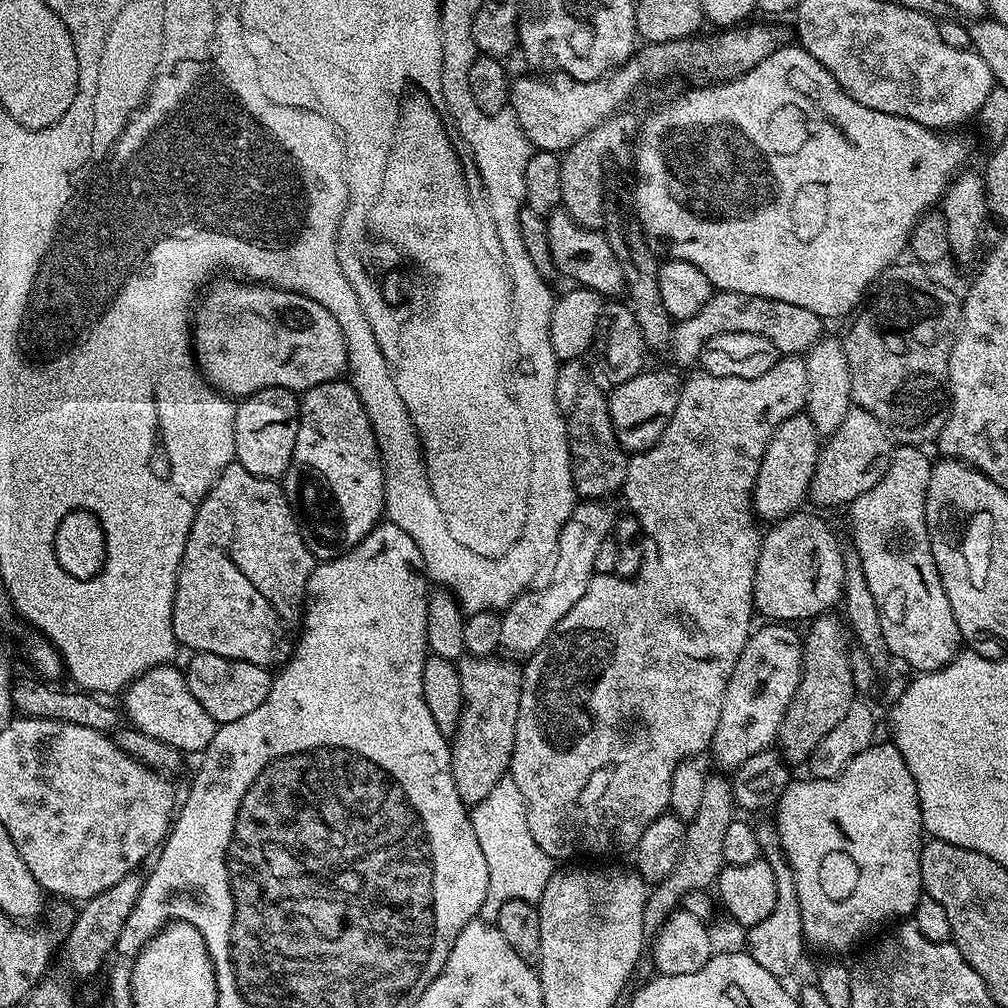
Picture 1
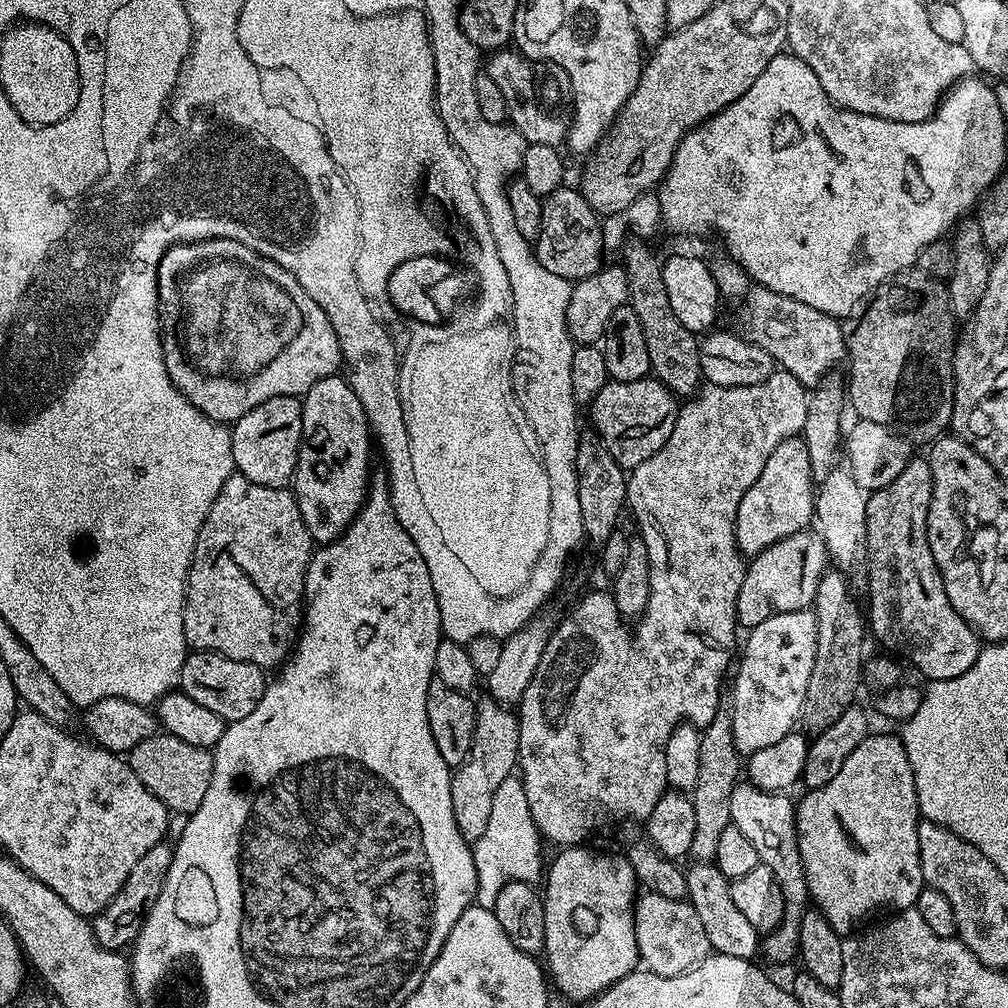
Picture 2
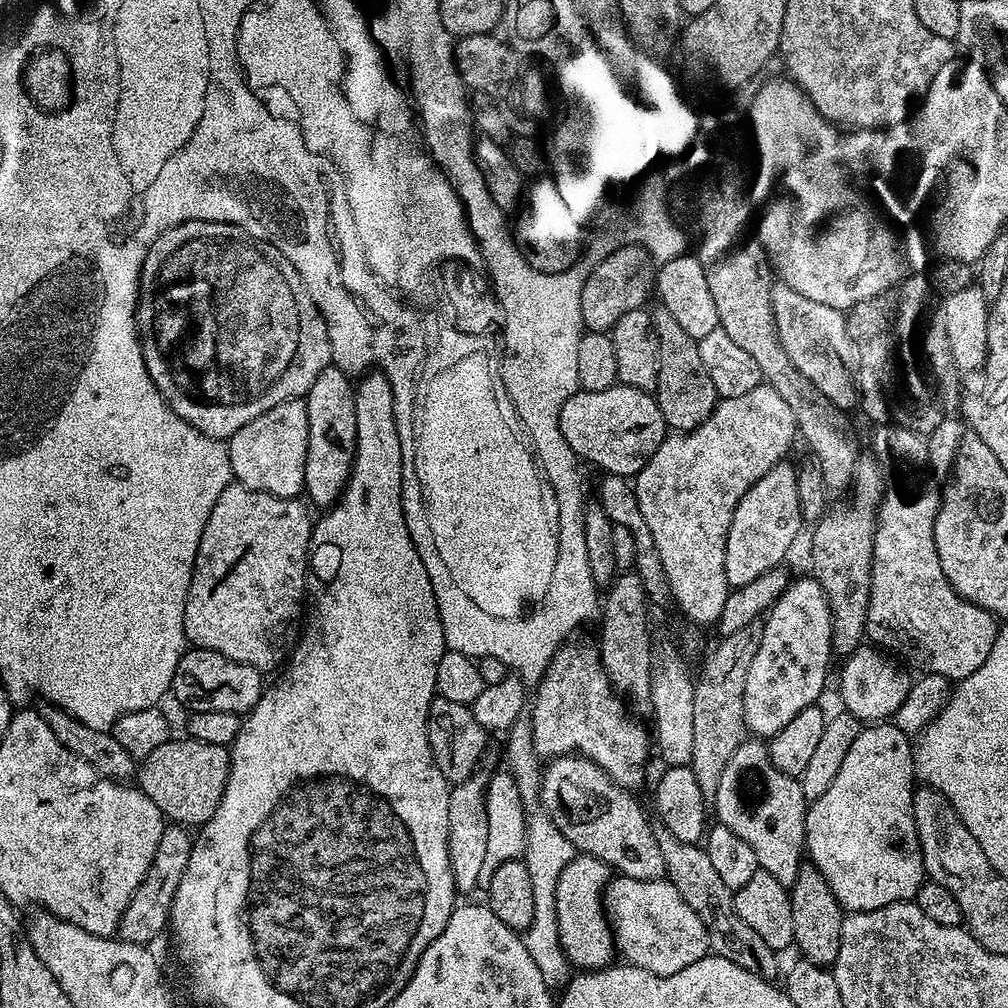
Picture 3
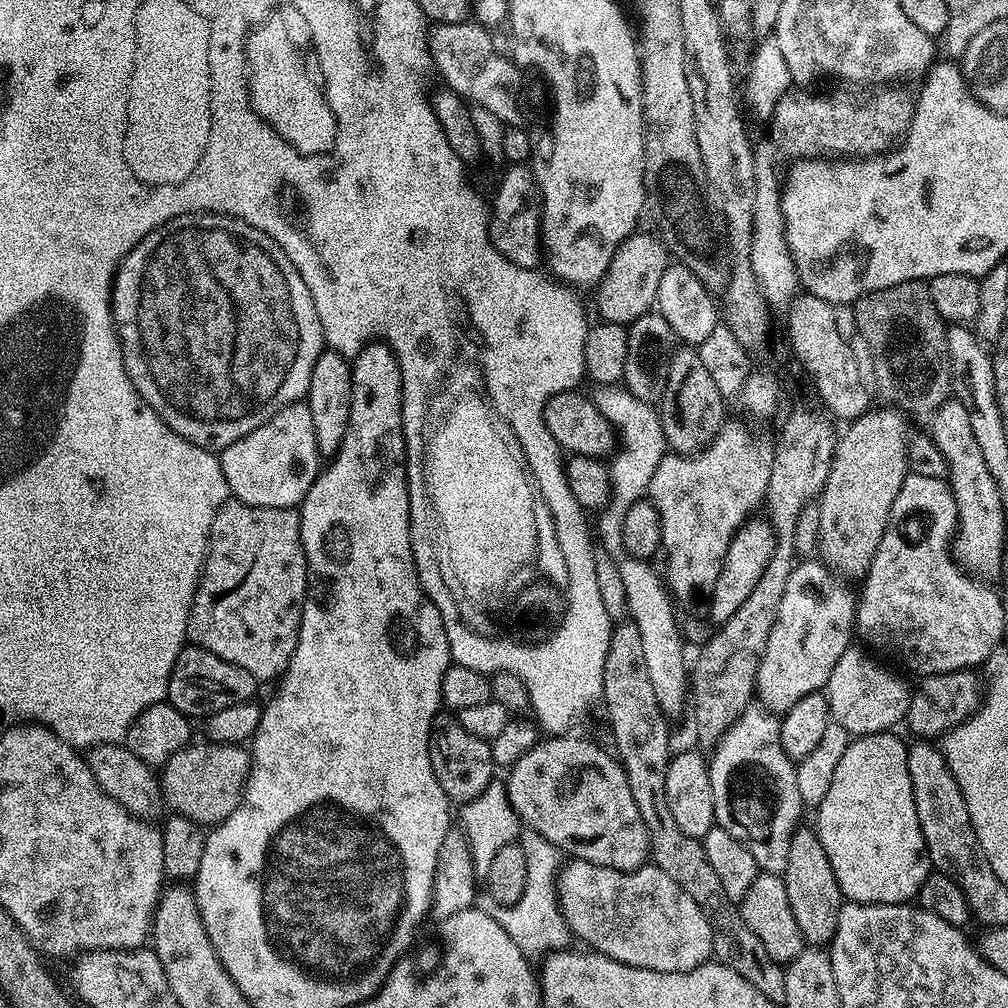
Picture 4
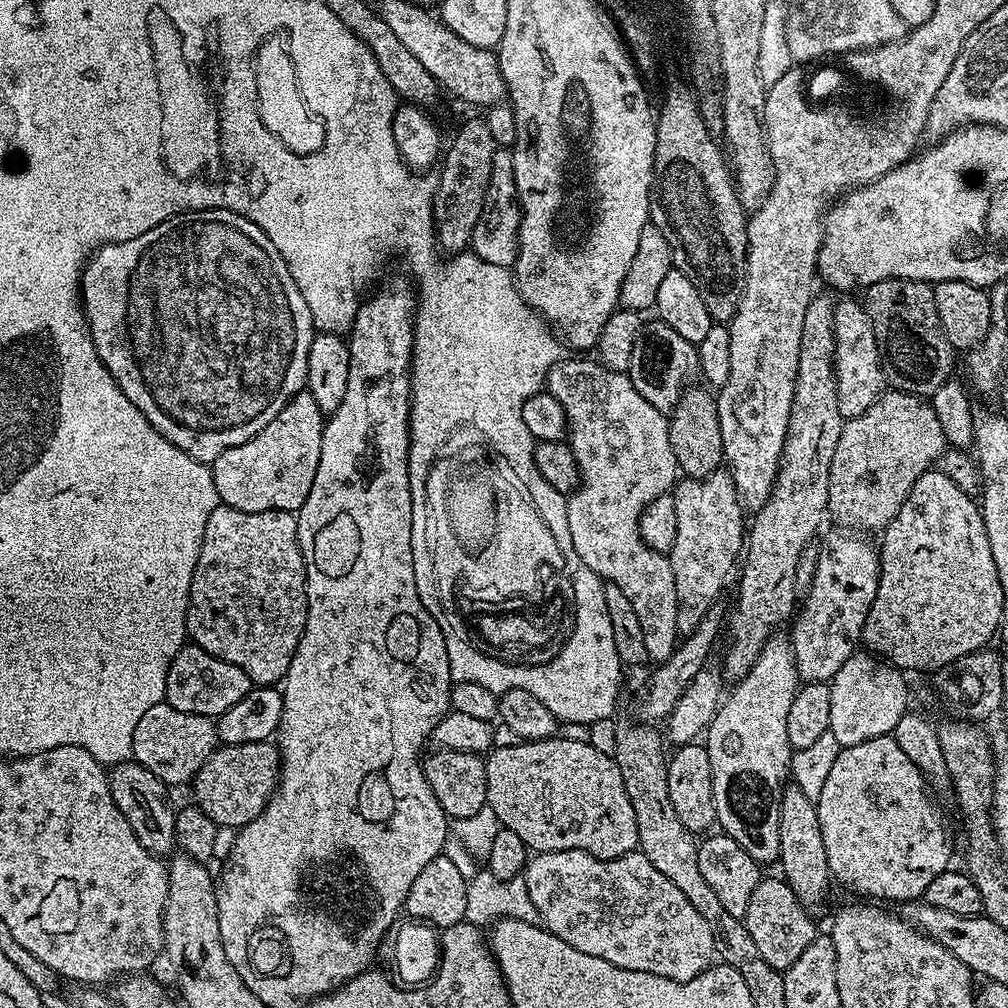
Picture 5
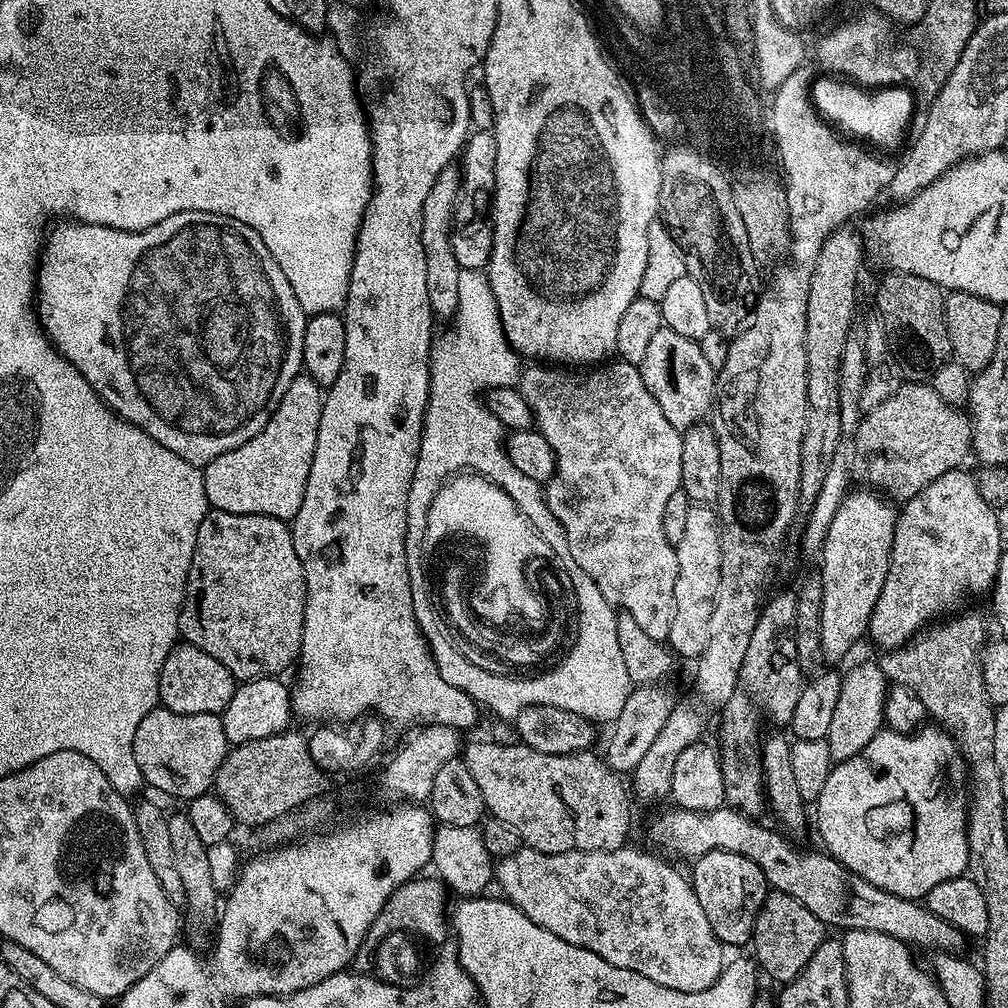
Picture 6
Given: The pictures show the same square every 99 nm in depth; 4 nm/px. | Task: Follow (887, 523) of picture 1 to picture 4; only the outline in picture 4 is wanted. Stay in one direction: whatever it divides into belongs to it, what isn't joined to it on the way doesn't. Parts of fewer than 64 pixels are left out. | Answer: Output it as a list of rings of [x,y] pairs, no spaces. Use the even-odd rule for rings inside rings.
[[[909,474],[902,482],[902,490],[898,490],[898,498],[894,498],[894,506],[890,510],[886,534],[882,534],[882,542],[878,546],[878,554],[874,554],[874,562],[870,566],[868,575],[862,581],[864,589],[859,589],[858,592],[856,628],[858,629],[859,639],[861,636],[865,640],[863,643],[869,649],[877,648],[877,650],[872,650],[875,650],[877,653],[885,652],[886,655],[893,656],[896,660],[901,660],[910,671],[920,672],[919,675],[921,677],[941,676],[947,672],[957,672],[963,668],[969,670],[979,669],[979,664],[980,667],[987,665],[990,657],[1003,645],[1000,643],[1004,640],[1006,613],[1002,610],[1001,593],[991,583],[985,582],[971,574],[965,574],[960,565],[952,559],[952,537],[956,535],[957,522],[958,506],[954,502],[954,494],[947,479],[939,480],[938,478],[926,478],[925,476]]]

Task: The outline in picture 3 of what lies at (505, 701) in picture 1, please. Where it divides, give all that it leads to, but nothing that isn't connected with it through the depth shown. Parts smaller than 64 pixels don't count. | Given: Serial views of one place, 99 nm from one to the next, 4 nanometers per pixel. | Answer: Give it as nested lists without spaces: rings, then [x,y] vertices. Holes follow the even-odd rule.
[[[477,770],[468,780],[451,785],[448,794],[448,853],[457,893],[472,892],[482,884],[480,875],[486,859],[490,825],[486,823],[486,790],[489,773]]]

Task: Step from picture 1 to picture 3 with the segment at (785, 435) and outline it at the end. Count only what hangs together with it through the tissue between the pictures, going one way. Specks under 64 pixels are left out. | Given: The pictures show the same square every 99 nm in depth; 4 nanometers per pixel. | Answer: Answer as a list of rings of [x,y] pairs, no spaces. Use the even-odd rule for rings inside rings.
[[[788,462],[775,464],[738,502],[734,510],[734,518],[730,526],[730,534],[726,534],[726,582],[729,589],[746,586],[746,582],[754,582],[771,568],[781,567],[785,563],[788,551],[796,544],[800,536],[800,528],[805,527],[802,518],[802,506],[798,506],[797,469],[791,468]]]

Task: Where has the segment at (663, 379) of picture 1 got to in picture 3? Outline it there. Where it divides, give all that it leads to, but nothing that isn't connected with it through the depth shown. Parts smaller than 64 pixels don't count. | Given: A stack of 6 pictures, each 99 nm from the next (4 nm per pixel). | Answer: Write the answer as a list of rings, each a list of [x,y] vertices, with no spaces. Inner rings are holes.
[[[614,383],[606,390],[578,391],[562,406],[562,438],[581,461],[597,464],[601,473],[634,478],[650,462],[654,450],[669,435],[662,410],[652,392]]]

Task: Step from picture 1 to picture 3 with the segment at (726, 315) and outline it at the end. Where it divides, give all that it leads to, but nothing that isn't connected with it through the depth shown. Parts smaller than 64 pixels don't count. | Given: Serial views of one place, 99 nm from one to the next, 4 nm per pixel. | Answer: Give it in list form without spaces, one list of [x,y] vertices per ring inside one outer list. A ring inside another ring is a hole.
[[[776,282],[770,290],[770,302],[776,319],[776,329],[780,335],[790,362],[834,402],[834,406],[845,410],[855,409],[858,404],[858,353],[855,342],[848,333],[848,318],[841,309],[822,306],[790,290],[790,286]]]

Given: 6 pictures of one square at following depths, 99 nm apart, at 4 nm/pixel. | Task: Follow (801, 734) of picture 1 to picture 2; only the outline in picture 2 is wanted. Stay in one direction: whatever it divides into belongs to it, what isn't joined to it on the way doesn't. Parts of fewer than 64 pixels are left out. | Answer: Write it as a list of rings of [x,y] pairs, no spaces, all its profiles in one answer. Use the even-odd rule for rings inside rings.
[[[835,570],[824,573],[818,582],[814,611],[818,622],[818,644],[814,650],[814,671],[806,686],[806,702],[800,711],[799,723],[803,731],[815,734],[826,730],[847,708],[857,703],[856,691],[862,684],[866,663],[864,656],[864,632],[866,636],[866,612],[856,600],[848,580]]]

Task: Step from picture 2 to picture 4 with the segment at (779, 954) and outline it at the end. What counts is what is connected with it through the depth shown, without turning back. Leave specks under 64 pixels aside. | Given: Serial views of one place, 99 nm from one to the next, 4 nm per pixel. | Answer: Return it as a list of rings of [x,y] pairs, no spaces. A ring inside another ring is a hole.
[[[749,706],[722,734],[722,738],[711,749],[708,762],[710,770],[710,790],[714,790],[714,814],[716,824],[730,830],[754,854],[754,862],[760,872],[783,874],[786,862],[790,862],[790,838],[801,827],[800,815],[806,812],[802,794],[798,794],[796,764],[782,750],[780,741],[780,720],[767,708]]]

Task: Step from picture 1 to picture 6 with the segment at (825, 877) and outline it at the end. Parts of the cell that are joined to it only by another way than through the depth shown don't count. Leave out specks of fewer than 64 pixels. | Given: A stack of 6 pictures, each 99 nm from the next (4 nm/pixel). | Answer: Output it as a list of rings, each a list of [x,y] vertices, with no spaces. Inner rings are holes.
[[[939,726],[921,727],[919,730],[909,734],[906,732],[893,732],[882,730],[854,758],[841,760],[833,767],[830,778],[826,778],[826,786],[822,786],[822,794],[814,802],[814,828],[820,831],[820,840],[828,855],[833,856],[838,863],[846,866],[854,874],[866,878],[874,886],[886,890],[895,896],[901,896],[907,900],[919,901],[927,897],[938,882],[946,882],[950,878],[958,878],[965,875],[968,870],[968,809],[965,801],[956,793],[956,760],[958,764],[958,749],[956,741],[945,729]]]

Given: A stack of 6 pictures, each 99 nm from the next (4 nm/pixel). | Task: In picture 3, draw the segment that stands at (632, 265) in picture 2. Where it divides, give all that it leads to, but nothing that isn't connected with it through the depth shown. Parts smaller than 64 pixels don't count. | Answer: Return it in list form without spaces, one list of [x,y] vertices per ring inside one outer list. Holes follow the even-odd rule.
[[[663,305],[656,308],[651,311],[659,350],[654,395],[669,429],[692,431],[713,412],[719,396],[702,363],[699,341],[690,337]]]

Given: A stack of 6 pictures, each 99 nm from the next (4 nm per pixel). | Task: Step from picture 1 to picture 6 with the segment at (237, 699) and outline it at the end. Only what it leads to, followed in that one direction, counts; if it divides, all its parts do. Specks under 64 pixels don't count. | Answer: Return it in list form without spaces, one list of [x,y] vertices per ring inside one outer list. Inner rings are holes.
[[[178,642],[166,654],[166,662],[162,662],[160,675],[160,704],[178,714],[222,714],[234,698],[238,682],[218,662],[218,658],[210,658],[206,650],[198,650],[198,646],[187,642]]]

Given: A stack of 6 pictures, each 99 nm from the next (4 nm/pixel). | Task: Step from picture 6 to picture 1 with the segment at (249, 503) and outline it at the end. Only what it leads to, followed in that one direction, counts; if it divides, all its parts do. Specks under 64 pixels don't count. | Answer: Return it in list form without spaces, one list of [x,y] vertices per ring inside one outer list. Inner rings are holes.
[[[267,388],[243,397],[237,403],[234,418],[235,463],[267,480],[283,477],[292,461],[299,421],[300,400],[289,388]]]

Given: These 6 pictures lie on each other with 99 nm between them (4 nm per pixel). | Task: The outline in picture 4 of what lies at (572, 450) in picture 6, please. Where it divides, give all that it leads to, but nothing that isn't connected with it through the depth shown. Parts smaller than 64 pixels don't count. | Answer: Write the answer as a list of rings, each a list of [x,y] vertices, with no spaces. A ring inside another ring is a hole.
[[[601,384],[595,389],[595,391],[596,393],[591,393],[590,399],[592,403],[595,404],[598,411],[600,411],[600,413],[602,413],[604,417],[612,423],[613,428],[616,429],[618,451],[610,460],[612,498],[609,500],[608,505],[606,505],[599,513],[600,521],[598,521],[597,524],[595,521],[594,528],[598,533],[598,536],[598,531],[600,531],[601,538],[609,544],[605,545],[607,545],[609,549],[616,550],[620,548],[622,518],[626,514],[626,510],[630,510],[630,506],[634,501],[641,499],[641,497],[647,493],[650,478],[654,478],[654,470],[658,470],[658,462],[662,462],[662,458],[666,455],[666,445],[663,436],[663,427],[660,425],[660,413],[655,407],[653,407],[653,405],[642,402],[638,398],[634,398],[634,394],[630,394],[627,388],[623,386]],[[620,560],[630,620],[638,626],[638,634],[642,634],[642,651],[646,657],[646,671],[650,673],[650,686],[654,686],[654,698],[658,698],[658,706],[664,711],[665,717],[673,718],[683,708],[685,711],[686,697],[690,692],[690,668],[686,660],[684,664],[686,641],[678,630],[677,605],[670,595],[665,577],[661,573],[659,576],[652,566],[646,560]]]

